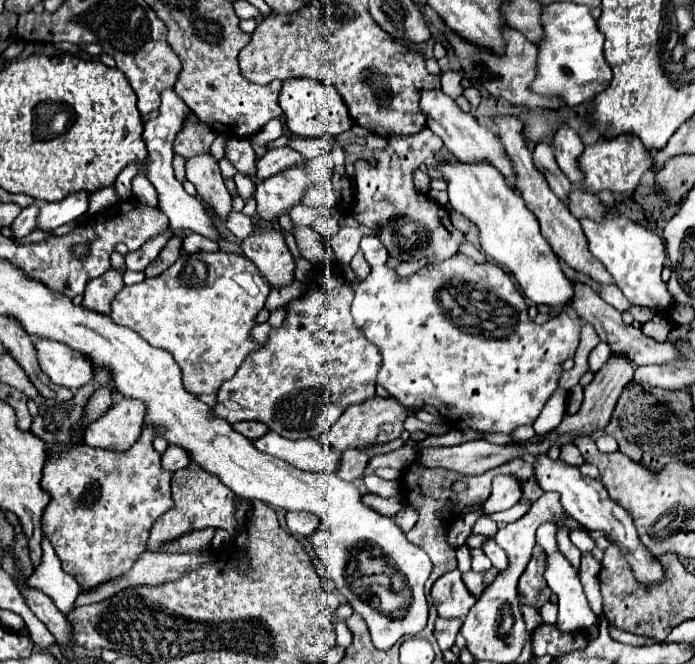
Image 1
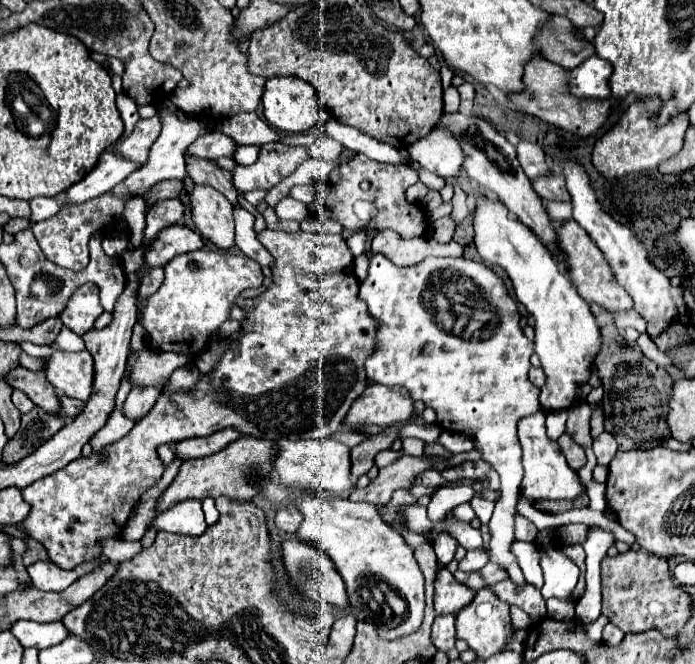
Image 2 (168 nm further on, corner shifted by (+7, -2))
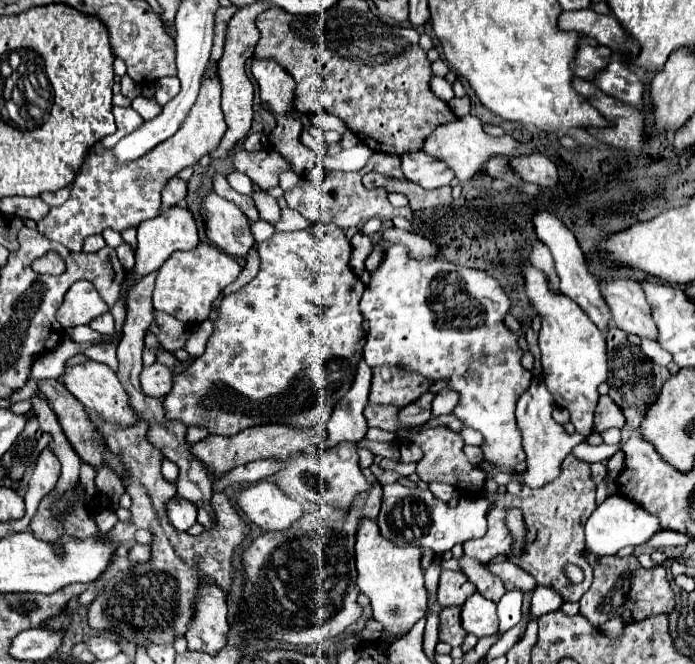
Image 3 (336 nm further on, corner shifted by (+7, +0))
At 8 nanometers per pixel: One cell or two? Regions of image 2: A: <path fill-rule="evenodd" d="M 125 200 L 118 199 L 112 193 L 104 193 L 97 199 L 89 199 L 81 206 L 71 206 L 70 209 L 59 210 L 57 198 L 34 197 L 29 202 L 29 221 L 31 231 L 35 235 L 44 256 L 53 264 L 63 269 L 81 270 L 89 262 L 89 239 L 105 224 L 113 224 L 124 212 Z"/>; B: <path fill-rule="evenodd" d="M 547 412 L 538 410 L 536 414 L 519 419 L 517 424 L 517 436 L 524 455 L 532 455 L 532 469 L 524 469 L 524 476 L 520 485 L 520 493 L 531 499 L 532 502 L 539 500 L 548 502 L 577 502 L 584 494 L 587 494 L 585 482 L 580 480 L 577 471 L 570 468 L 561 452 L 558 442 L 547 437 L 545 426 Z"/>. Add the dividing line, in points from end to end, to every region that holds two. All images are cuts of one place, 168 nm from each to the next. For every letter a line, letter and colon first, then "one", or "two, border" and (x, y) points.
A: two, border (59, 210), (54, 216), (32, 224)
B: one

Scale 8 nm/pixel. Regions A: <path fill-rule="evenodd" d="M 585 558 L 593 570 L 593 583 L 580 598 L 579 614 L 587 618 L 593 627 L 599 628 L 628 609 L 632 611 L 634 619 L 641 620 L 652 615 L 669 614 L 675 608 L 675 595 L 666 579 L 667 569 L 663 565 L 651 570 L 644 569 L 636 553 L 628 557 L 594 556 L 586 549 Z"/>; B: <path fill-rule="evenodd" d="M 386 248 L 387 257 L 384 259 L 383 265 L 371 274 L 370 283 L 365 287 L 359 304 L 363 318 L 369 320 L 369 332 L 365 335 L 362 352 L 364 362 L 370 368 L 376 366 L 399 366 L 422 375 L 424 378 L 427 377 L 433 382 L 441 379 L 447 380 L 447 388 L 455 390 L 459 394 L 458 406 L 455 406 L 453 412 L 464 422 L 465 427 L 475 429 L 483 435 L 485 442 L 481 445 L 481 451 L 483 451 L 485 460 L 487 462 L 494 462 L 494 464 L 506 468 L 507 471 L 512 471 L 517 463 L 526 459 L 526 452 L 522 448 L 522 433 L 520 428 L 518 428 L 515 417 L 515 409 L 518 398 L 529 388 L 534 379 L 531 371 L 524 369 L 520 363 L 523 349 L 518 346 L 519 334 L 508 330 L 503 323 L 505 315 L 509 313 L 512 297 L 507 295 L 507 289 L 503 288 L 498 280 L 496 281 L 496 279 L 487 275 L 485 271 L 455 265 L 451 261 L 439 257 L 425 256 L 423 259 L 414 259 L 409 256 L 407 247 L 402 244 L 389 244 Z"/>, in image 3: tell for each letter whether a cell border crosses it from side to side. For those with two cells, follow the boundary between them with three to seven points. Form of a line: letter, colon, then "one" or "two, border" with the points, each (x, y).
A: one
B: one

